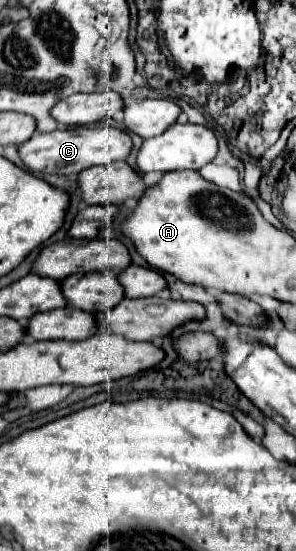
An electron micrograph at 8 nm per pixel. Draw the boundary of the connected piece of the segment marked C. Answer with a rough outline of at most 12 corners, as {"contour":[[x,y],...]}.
{"contour":[[113,126],[37,132],[19,146],[31,172],[77,176],[125,160]]}

